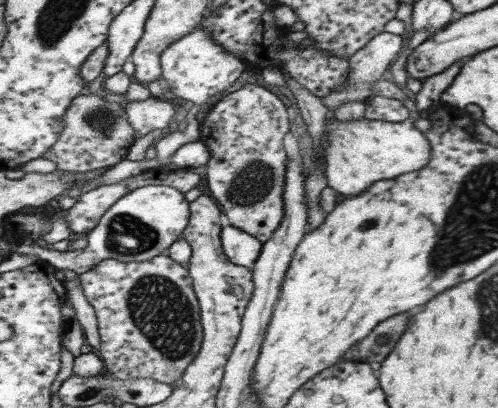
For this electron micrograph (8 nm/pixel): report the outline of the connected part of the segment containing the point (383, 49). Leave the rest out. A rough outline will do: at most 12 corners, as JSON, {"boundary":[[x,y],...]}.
{"boundary":[[383,32],[351,58],[351,77],[323,99],[329,117],[367,103],[405,46]]}

